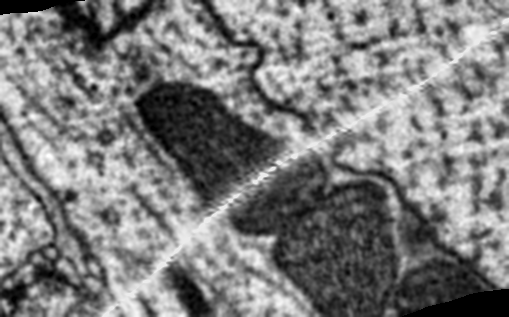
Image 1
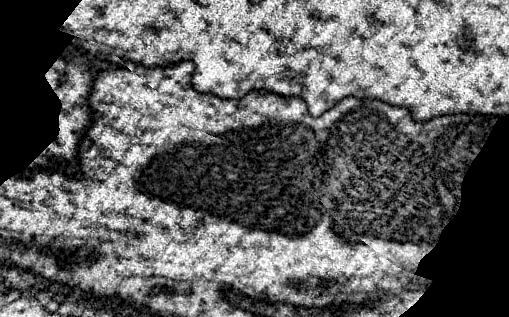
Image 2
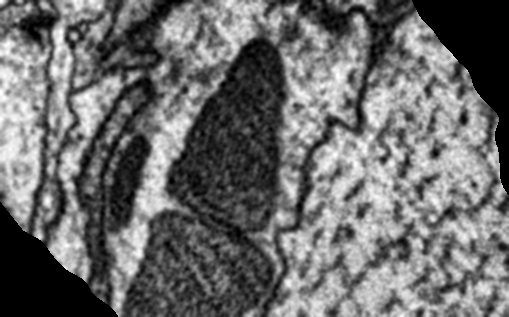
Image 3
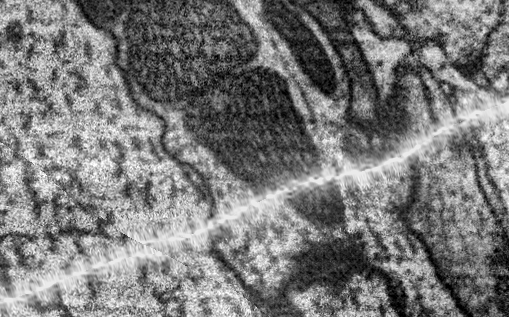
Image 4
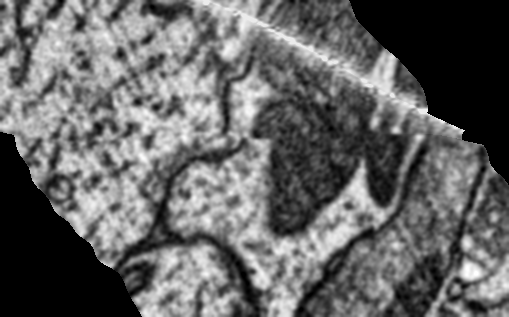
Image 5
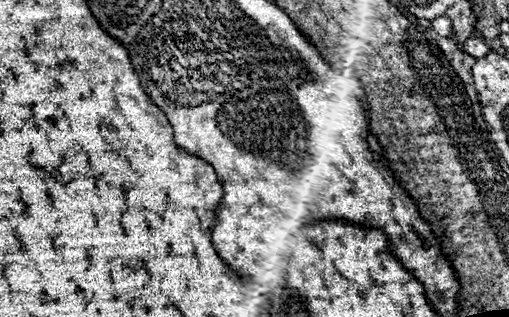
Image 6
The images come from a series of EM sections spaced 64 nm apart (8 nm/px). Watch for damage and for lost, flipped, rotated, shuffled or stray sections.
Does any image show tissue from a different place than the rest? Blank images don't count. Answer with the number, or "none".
none

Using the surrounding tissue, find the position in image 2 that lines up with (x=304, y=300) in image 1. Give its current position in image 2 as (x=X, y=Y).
(x=373, y=239)

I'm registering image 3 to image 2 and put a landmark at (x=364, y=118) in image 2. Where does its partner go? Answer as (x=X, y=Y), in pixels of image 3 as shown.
(x=263, y=280)

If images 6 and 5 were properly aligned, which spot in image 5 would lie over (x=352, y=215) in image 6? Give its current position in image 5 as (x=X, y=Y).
(x=260, y=275)

